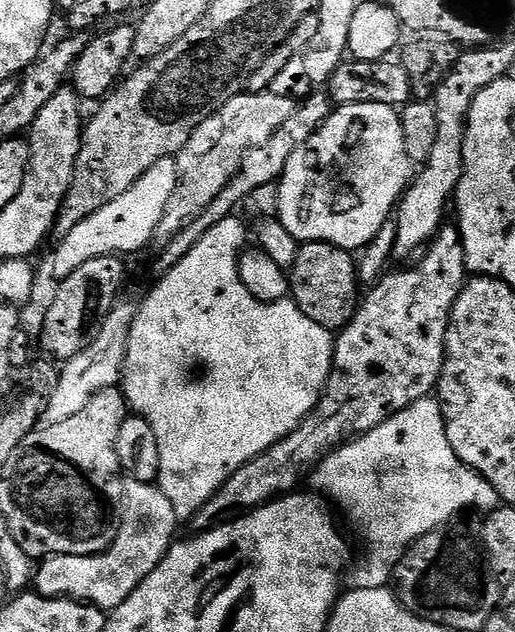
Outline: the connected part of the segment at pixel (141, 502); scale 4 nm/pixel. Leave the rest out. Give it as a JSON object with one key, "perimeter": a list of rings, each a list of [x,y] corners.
{"perimeter":[[[127,478],[125,483],[121,488],[118,532],[109,549],[99,555],[51,555],[41,560],[33,581],[37,594],[49,599],[76,599],[109,613],[128,601],[144,577],[160,565],[171,543],[175,542],[174,530],[180,527],[172,501],[168,501],[162,488],[155,484],[141,483],[132,478]]]}

